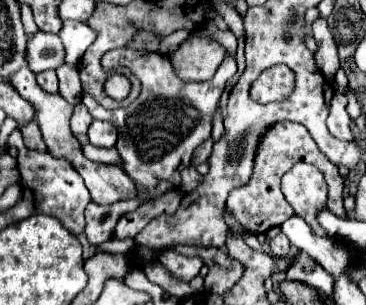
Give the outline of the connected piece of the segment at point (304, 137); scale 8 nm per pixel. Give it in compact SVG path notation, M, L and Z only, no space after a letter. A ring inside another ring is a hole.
M278 121L276 125L270 125L264 133L264 137L260 137L260 145L256 149L256 157L254 157L254 173L250 177L250 181L242 187L236 187L228 201L226 201L226 207L228 211L246 227L246 231L250 233L266 233L268 229L272 227L278 227L282 225L288 217L294 215L294 209L292 205L286 201L286 197L282 195L282 189L280 189L280 179L282 175L298 161L304 161L304 163L310 163L310 165L316 165L326 183L328 183L328 201L326 201L326 209L332 211L334 215L338 215L340 219L348 219L344 207L342 207L342 175L338 173L338 167L332 165L328 161L328 157L324 157L316 143L312 141L308 129L304 129L304 125L300 123L294 123L294 121Z

